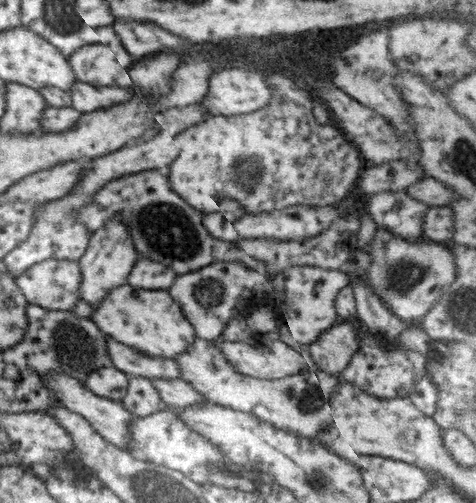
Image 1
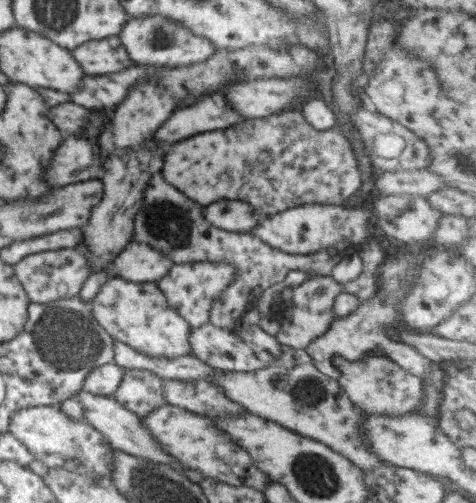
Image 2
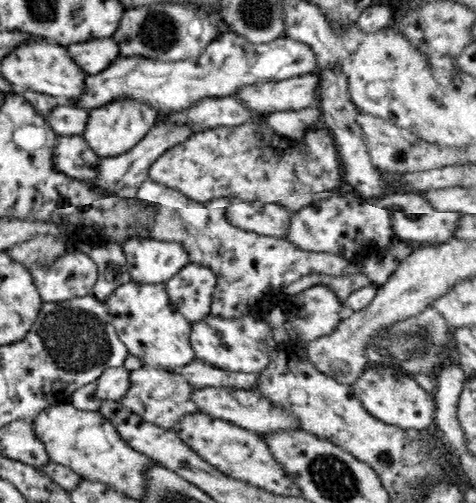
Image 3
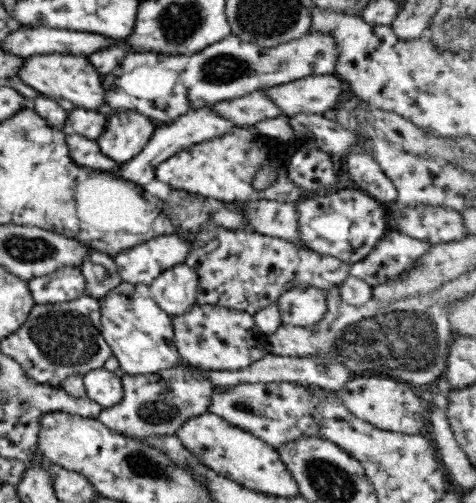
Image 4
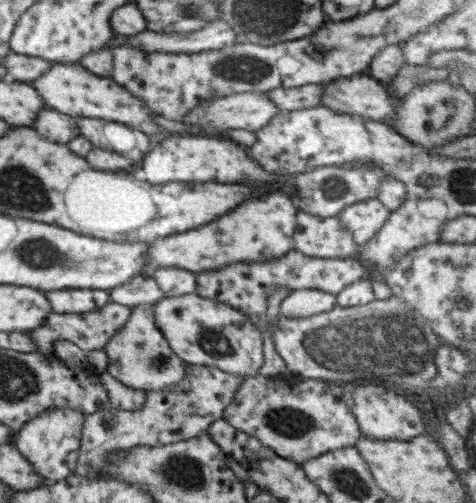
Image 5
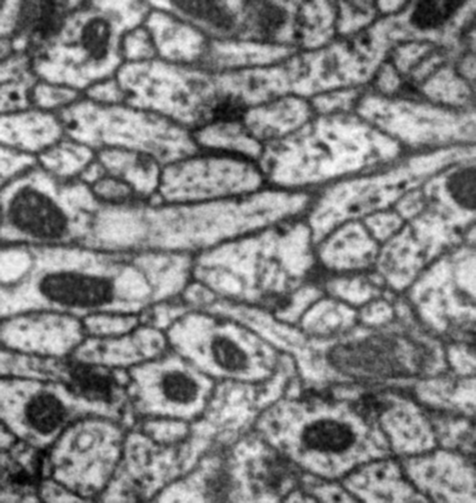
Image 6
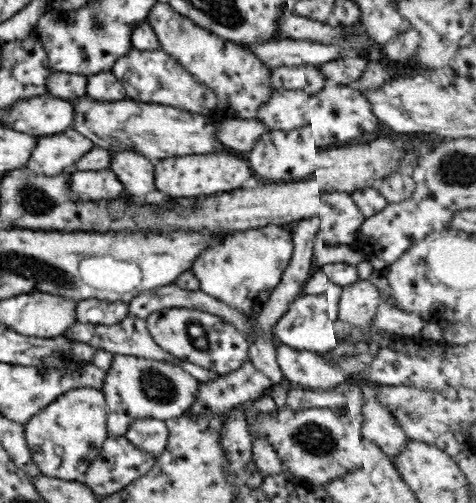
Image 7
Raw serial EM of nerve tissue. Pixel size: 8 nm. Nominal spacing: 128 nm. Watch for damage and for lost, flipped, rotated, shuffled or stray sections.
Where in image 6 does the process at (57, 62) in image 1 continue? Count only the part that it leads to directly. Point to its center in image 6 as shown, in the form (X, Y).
(101, 127)

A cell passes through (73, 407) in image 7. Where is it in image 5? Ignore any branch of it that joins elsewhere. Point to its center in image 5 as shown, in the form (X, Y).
(51, 442)

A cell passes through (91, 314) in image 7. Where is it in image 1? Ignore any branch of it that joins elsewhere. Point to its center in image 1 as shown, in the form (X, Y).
(55, 284)

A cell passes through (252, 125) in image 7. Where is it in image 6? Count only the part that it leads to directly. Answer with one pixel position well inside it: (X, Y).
(231, 135)

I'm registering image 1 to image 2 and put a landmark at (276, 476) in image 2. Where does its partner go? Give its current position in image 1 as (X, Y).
(281, 483)

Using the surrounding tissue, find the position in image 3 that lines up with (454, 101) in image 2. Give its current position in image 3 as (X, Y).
(444, 100)

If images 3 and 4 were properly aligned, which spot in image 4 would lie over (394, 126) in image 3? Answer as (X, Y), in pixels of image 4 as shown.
(404, 127)

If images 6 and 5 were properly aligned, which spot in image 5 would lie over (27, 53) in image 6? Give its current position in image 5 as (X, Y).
(23, 24)

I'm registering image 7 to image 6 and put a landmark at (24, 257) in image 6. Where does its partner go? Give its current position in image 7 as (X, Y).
(11, 241)

